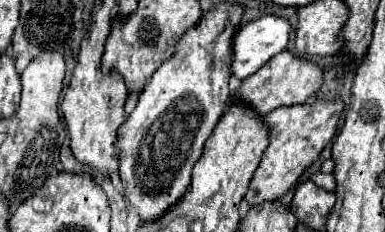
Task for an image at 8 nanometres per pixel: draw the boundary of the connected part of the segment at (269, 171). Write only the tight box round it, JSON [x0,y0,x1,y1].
[245,100,343,206]

